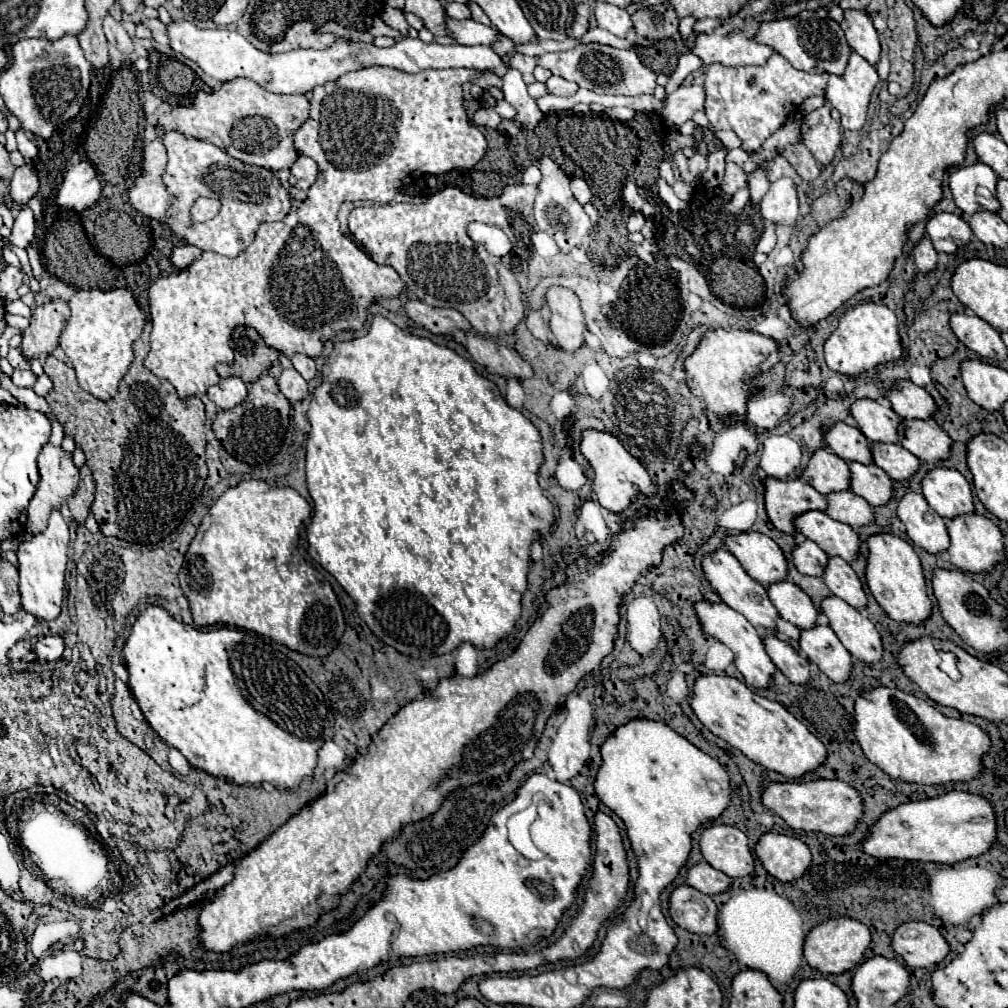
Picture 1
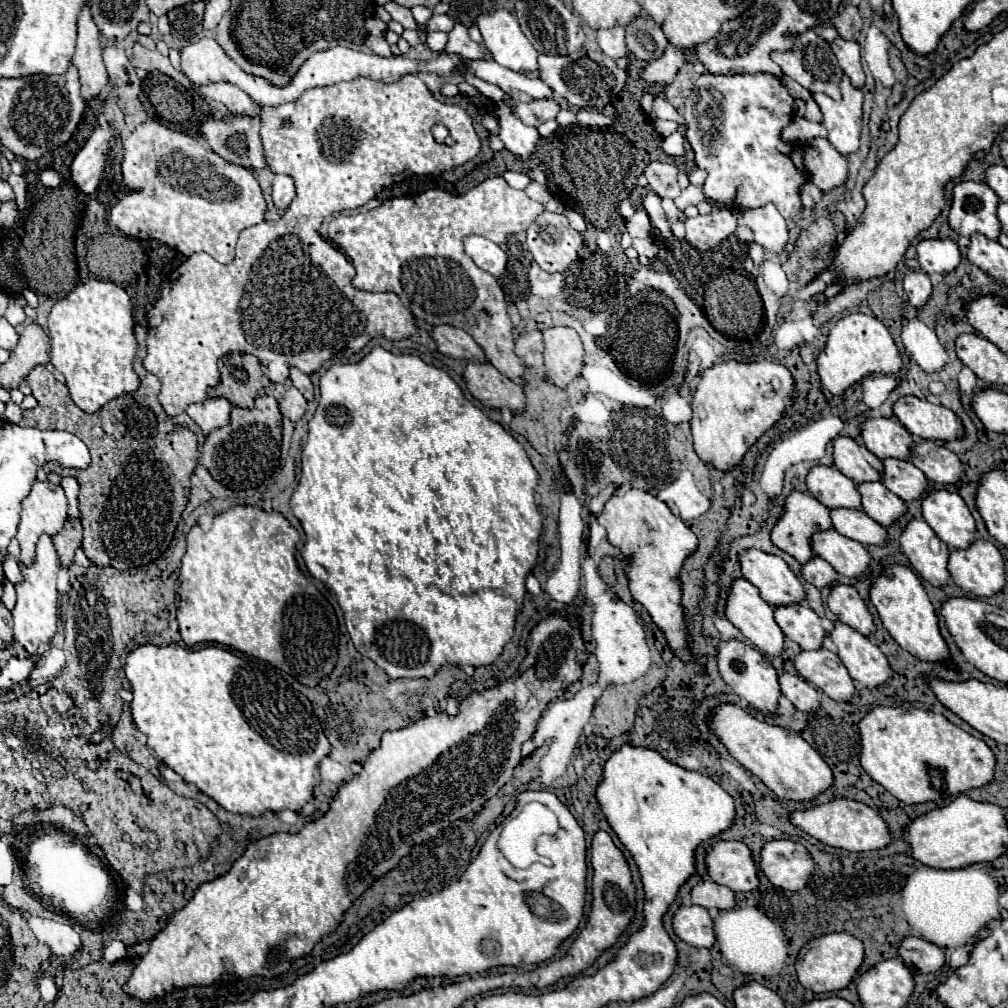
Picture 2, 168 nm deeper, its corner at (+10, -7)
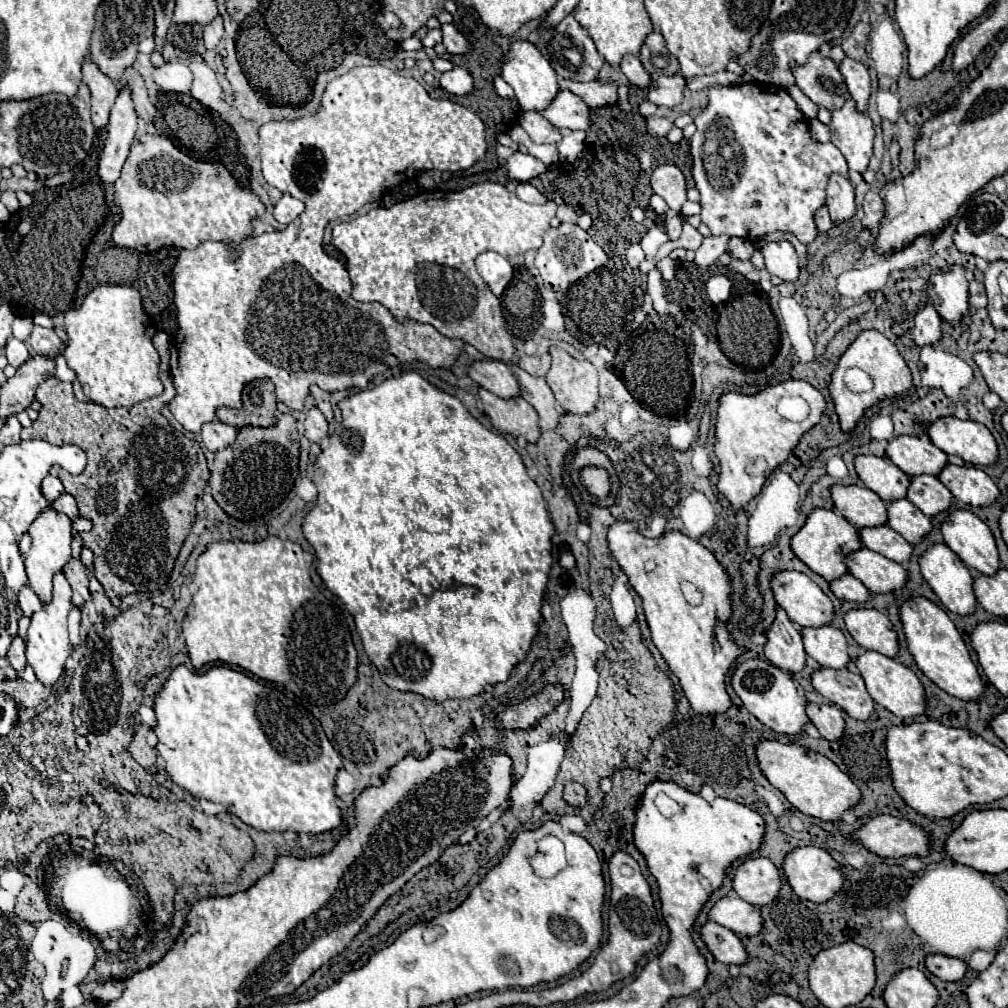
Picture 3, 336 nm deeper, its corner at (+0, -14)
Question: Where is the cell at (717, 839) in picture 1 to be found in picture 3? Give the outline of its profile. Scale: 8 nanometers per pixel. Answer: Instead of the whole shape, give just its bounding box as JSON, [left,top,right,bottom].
[733,858,781,904]

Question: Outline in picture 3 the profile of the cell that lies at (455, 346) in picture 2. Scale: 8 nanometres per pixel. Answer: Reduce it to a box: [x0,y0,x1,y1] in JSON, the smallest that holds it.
[469,360,519,398]

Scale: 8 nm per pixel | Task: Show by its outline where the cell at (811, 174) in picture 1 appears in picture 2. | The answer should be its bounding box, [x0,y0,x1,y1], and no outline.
[801,181,823,207]

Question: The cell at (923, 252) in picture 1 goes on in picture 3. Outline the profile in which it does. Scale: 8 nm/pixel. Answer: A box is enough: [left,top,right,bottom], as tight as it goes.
[911,304,941,346]

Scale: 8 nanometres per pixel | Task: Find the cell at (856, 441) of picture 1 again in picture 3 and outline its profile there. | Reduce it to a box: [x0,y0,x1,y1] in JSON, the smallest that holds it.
[855,456,911,502]

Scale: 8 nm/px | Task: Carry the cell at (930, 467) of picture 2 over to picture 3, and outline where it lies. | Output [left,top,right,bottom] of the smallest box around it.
[939,464,999,506]

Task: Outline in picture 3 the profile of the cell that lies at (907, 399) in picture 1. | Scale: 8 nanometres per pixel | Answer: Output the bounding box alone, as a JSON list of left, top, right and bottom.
[927,416,999,466]

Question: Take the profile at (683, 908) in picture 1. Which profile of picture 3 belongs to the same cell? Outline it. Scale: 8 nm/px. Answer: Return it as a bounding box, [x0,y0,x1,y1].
[701,920,747,964]

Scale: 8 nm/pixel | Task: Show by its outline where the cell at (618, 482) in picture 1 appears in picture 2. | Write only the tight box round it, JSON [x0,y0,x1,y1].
[597,489,697,659]

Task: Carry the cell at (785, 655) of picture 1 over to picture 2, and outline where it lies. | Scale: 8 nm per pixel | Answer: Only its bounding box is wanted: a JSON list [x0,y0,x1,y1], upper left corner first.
[779,673,819,713]

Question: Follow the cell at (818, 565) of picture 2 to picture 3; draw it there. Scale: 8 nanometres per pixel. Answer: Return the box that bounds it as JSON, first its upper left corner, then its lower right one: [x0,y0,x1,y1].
[831,574,871,602]

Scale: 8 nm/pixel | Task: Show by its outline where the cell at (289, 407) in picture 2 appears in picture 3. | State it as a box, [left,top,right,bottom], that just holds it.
[303,408,331,444]

